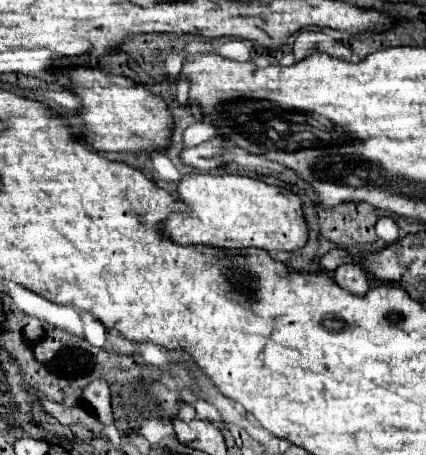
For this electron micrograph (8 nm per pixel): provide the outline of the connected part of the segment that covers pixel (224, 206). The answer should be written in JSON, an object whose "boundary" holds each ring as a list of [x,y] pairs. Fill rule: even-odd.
{"boundary":[[[190,174],[178,186],[180,200],[184,200],[192,212],[176,214],[172,212],[164,224],[164,232],[182,246],[186,244],[204,244],[214,248],[262,248],[262,250],[284,250],[294,252],[306,246],[308,242],[308,226],[302,210],[302,200],[294,192],[264,184],[262,180],[254,180],[238,174]]]}

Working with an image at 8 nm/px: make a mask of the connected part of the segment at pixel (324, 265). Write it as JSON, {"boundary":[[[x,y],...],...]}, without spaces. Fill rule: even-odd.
{"boundary":[[[334,248],[320,260],[320,268],[324,272],[334,272],[340,264],[348,264],[348,262],[352,262],[350,252],[344,250],[344,248]]]}

